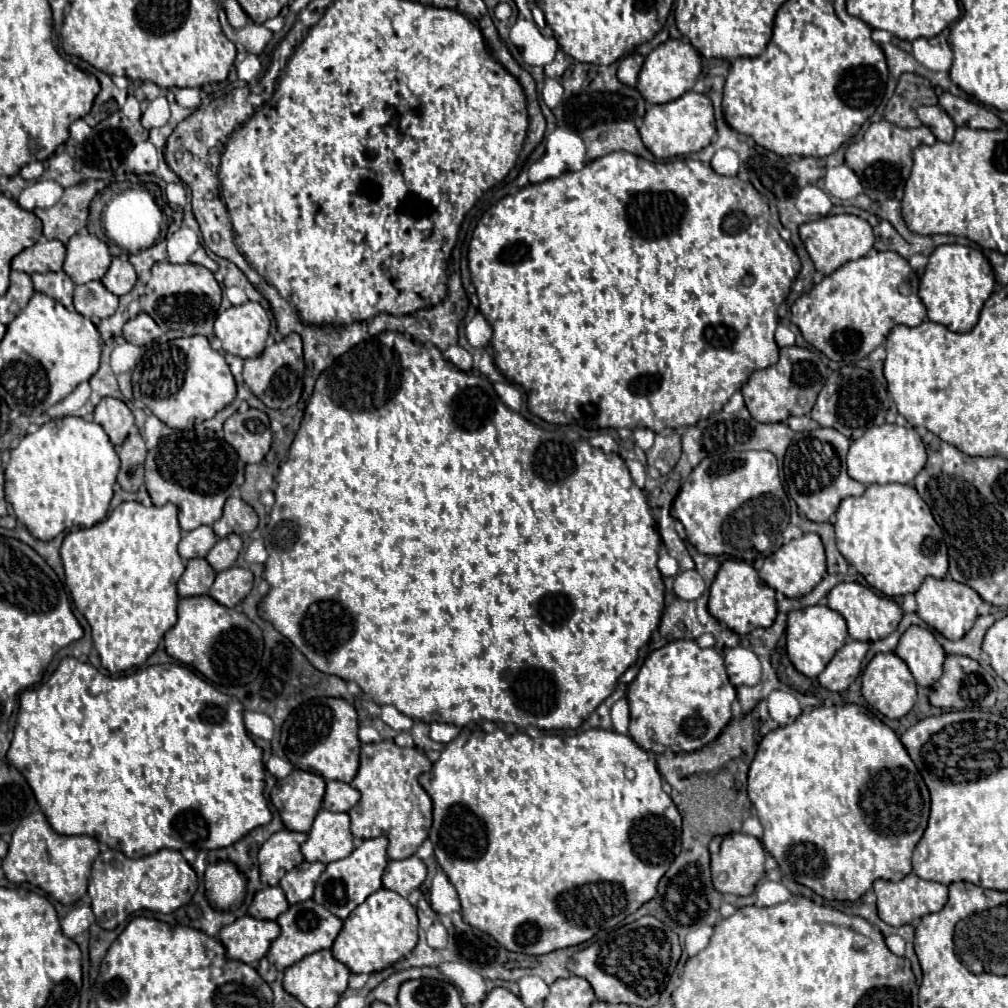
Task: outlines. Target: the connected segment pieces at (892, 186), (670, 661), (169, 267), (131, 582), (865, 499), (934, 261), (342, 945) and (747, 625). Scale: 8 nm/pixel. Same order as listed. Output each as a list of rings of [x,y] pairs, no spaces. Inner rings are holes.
[[[880,120],[876,124],[870,124],[870,128],[864,132],[862,140],[850,144],[846,148],[846,164],[856,172],[860,178],[860,184],[864,186],[864,194],[872,200],[888,200],[888,198],[902,198],[904,184],[910,176],[912,168],[912,150],[918,144],[934,144],[936,138],[930,132],[928,126],[920,128],[900,128],[886,120]]]
[[[674,640],[646,658],[638,676],[628,686],[626,698],[630,702],[630,736],[640,748],[654,754],[686,754],[718,738],[732,718],[730,706],[736,700],[736,688],[730,684],[724,660],[714,648],[700,648],[694,640]]]
[[[156,262],[152,266],[152,278],[146,284],[146,292],[140,298],[140,306],[164,332],[184,330],[186,326],[200,326],[216,318],[222,300],[222,288],[214,274],[198,264],[170,264]]]
[[[122,502],[106,520],[94,524],[92,528],[74,530],[62,542],[60,556],[72,600],[92,628],[94,648],[100,654],[102,666],[112,674],[144,664],[158,648],[164,634],[176,624],[176,584],[186,568],[176,550],[182,534],[176,514],[178,508],[174,504],[144,506],[140,502]]]
[[[874,484],[862,496],[848,496],[836,510],[836,546],[866,582],[884,596],[916,592],[926,576],[948,574],[942,528],[910,484]]]
[[[946,244],[930,254],[930,262],[920,280],[920,298],[932,322],[944,324],[952,332],[968,332],[980,316],[984,302],[990,298],[996,284],[994,270],[986,256],[970,246]]]
[[[380,888],[356,906],[344,920],[344,928],[334,940],[332,954],[336,960],[348,966],[350,972],[372,974],[394,964],[402,956],[410,954],[418,942],[418,916],[416,908],[400,894]]]
[[[724,560],[712,586],[710,586],[710,614],[732,628],[736,634],[744,636],[754,628],[768,628],[776,620],[776,598],[774,588],[770,588],[754,570],[754,566],[744,560]]]

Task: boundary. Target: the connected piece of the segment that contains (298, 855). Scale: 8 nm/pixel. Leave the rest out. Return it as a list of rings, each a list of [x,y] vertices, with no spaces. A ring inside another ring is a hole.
[[[280,830],[262,844],[258,852],[258,862],[264,884],[278,886],[278,880],[304,860],[300,846],[302,842],[306,842],[306,838],[308,836],[302,832]]]

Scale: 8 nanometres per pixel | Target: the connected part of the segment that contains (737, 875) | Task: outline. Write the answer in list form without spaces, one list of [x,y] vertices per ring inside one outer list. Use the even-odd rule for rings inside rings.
[[[742,832],[716,836],[710,842],[710,854],[712,854],[712,882],[714,888],[722,894],[748,896],[754,892],[754,886],[764,876],[764,846],[754,836],[746,836]]]

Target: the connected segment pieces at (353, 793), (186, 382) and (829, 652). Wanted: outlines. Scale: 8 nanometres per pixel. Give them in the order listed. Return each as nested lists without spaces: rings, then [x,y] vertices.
[[[326,782],[326,794],[322,806],[330,812],[348,812],[360,800],[358,790],[346,782]]]
[[[206,336],[154,342],[132,374],[134,398],[170,428],[190,430],[196,418],[212,418],[236,398],[236,382],[224,354],[212,350]]]
[[[816,604],[802,610],[792,610],[788,614],[788,630],[786,630],[788,658],[796,666],[796,670],[806,674],[808,678],[816,678],[826,668],[826,664],[844,646],[846,638],[848,638],[848,628],[844,616],[828,606]]]

